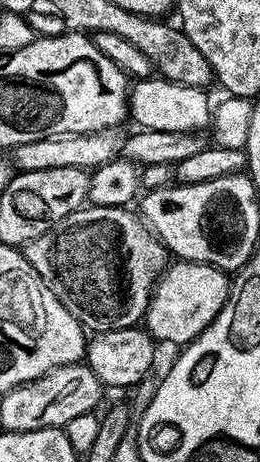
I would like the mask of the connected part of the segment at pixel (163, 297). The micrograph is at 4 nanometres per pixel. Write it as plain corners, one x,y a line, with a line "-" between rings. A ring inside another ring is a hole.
175,260
154,287
154,295
144,318
146,332
158,343
171,341
177,347
189,345
214,322
230,297
230,284
231,278
214,265

